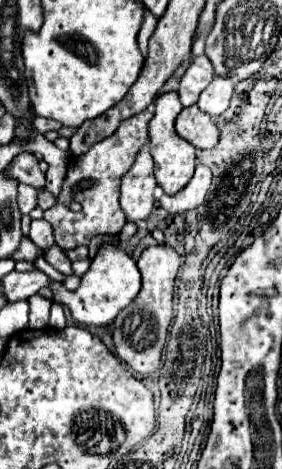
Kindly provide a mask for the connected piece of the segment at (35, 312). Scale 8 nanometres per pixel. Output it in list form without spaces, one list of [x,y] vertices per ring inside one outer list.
[[[35,294],[29,298],[29,328],[31,330],[43,330],[49,328],[49,312],[51,312],[51,302],[45,300],[43,296]]]

